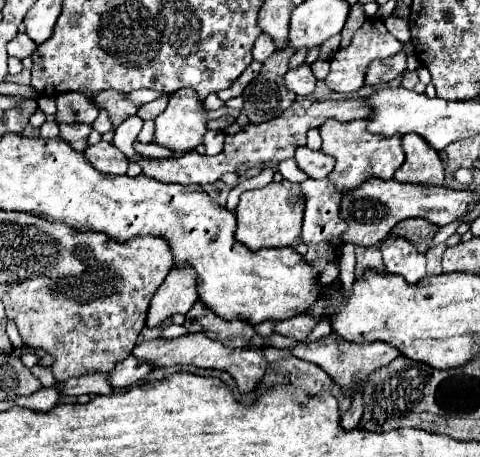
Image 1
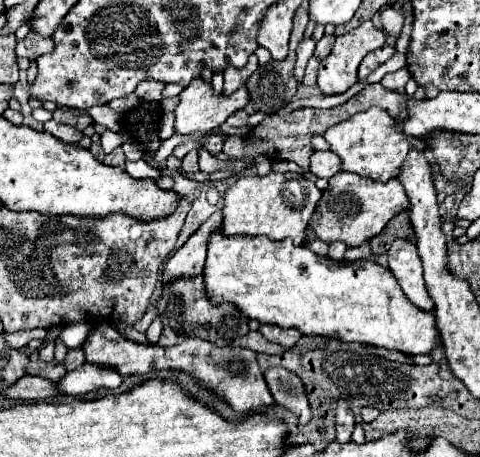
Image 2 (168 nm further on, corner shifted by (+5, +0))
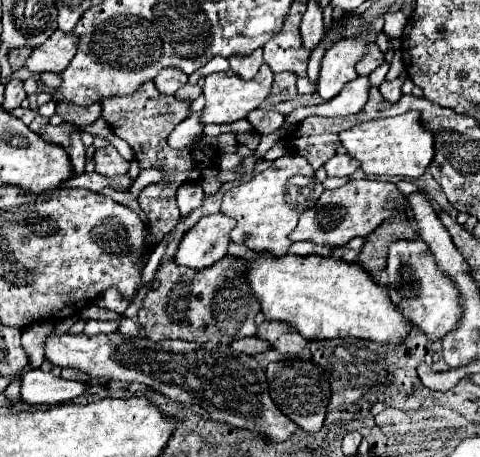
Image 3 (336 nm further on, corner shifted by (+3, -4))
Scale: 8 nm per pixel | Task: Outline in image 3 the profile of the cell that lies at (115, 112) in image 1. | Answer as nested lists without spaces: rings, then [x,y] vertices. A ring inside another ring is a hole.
[[[169,67],[169,69],[163,69],[153,81],[157,83],[159,93],[173,95],[179,87],[183,87],[187,83],[187,75],[183,71],[179,71],[179,69],[171,69]]]

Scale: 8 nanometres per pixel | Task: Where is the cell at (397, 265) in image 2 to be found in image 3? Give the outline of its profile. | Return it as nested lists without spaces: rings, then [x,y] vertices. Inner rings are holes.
[[[421,239],[415,241],[395,241],[389,245],[389,257],[387,257],[387,273],[389,273],[389,287],[391,291],[391,301],[415,323],[417,329],[421,329],[429,339],[441,339],[445,333],[453,331],[459,323],[461,317],[461,305],[459,305],[459,291],[457,287],[437,269],[433,255],[429,253],[427,245]]]

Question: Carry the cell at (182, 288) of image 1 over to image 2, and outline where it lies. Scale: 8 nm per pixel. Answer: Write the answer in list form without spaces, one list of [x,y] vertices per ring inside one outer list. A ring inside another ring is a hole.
[[[215,211],[189,239],[187,243],[165,263],[163,283],[173,281],[175,277],[197,277],[203,273],[205,257],[207,257],[207,243],[211,233],[221,231],[223,227],[223,215],[221,211]]]

